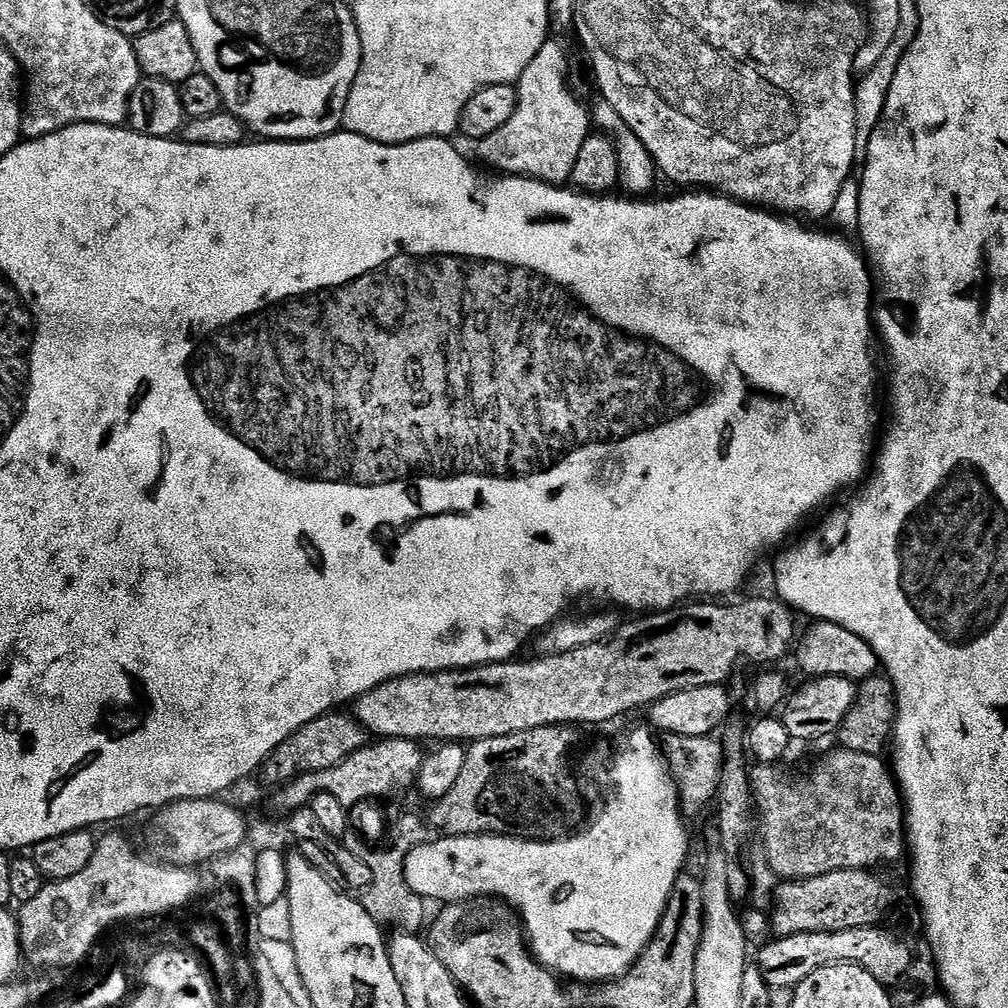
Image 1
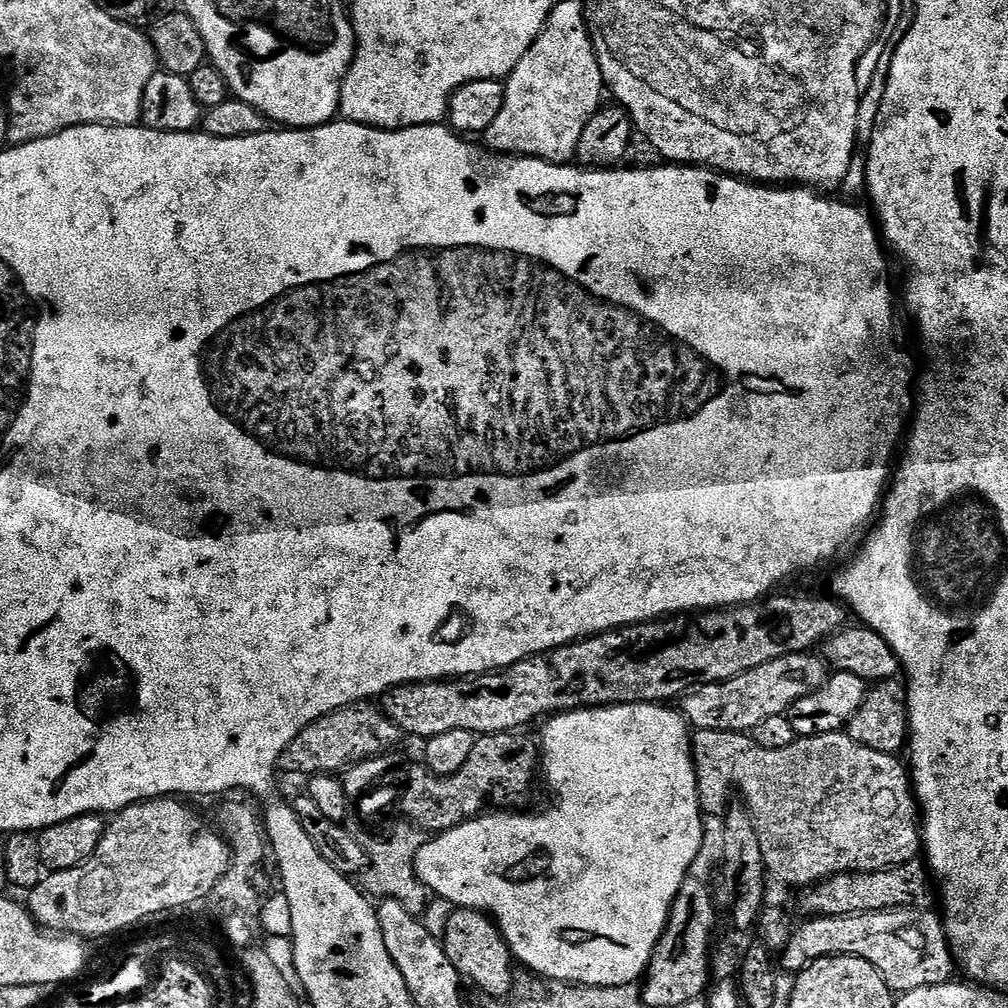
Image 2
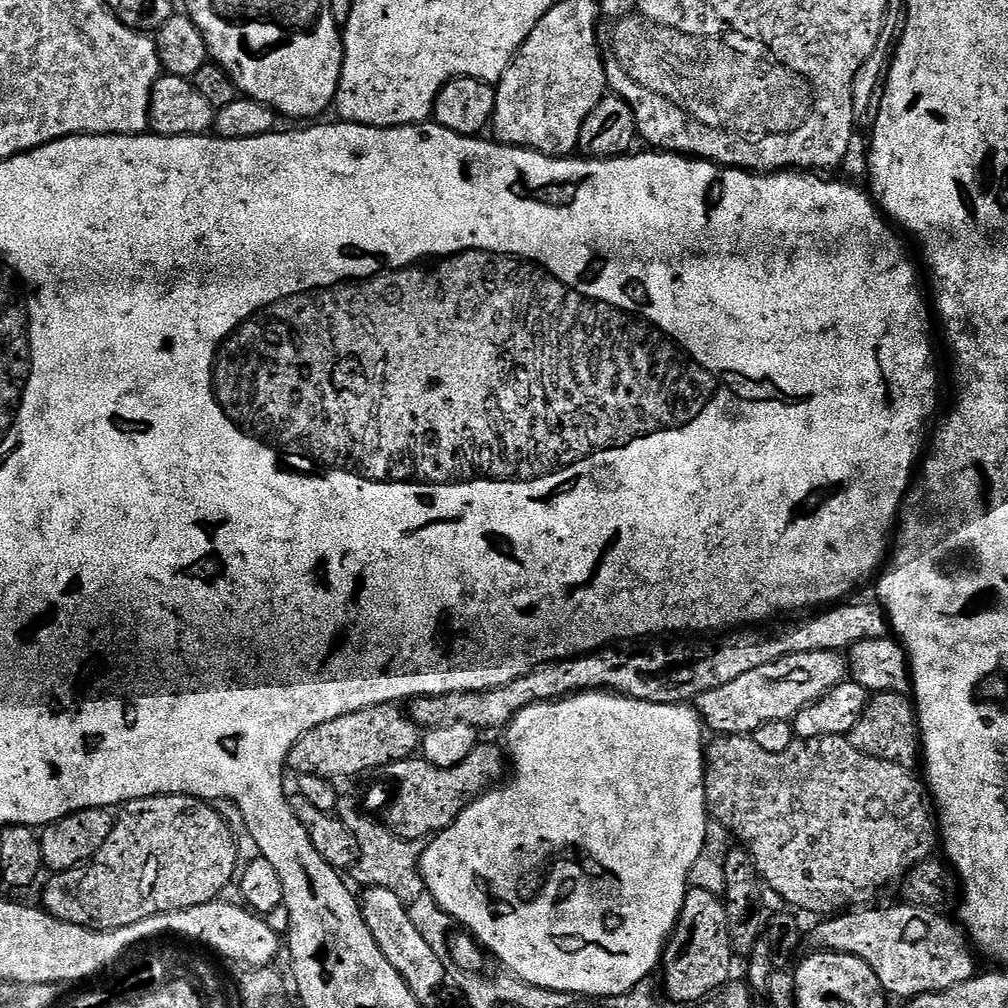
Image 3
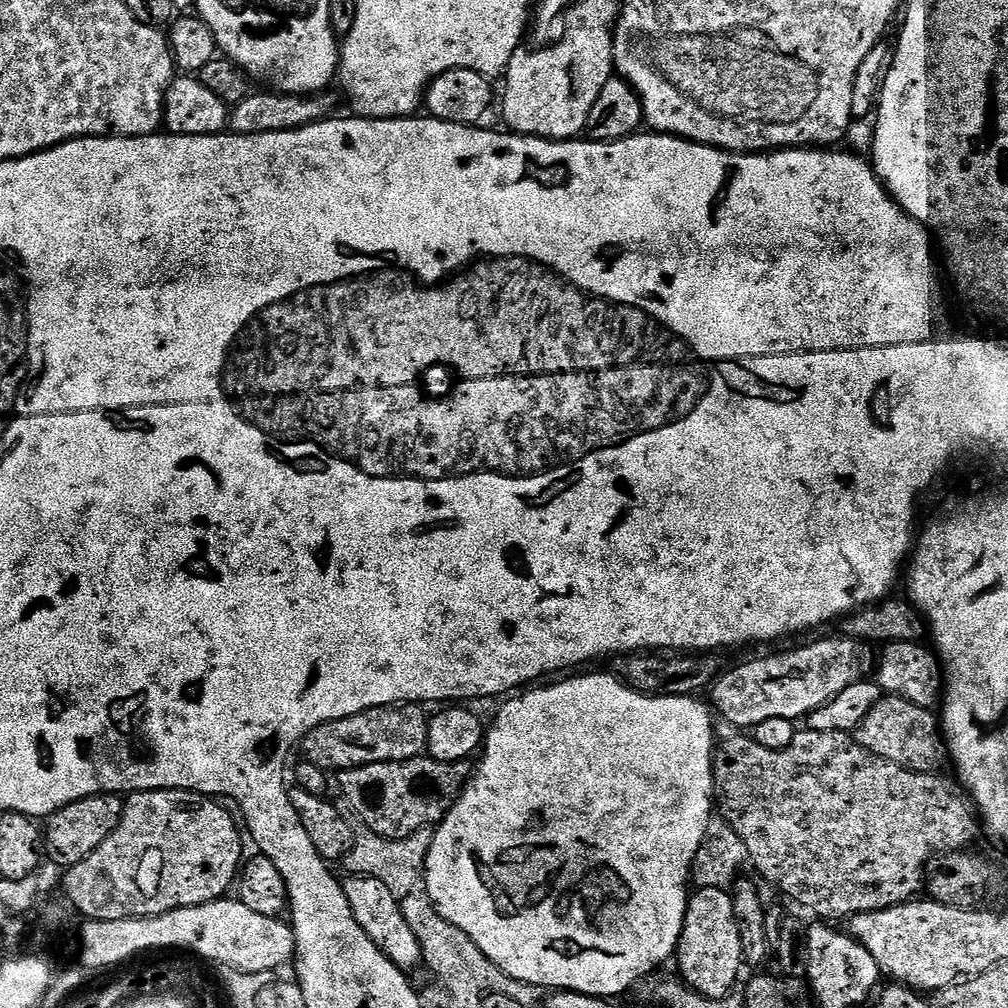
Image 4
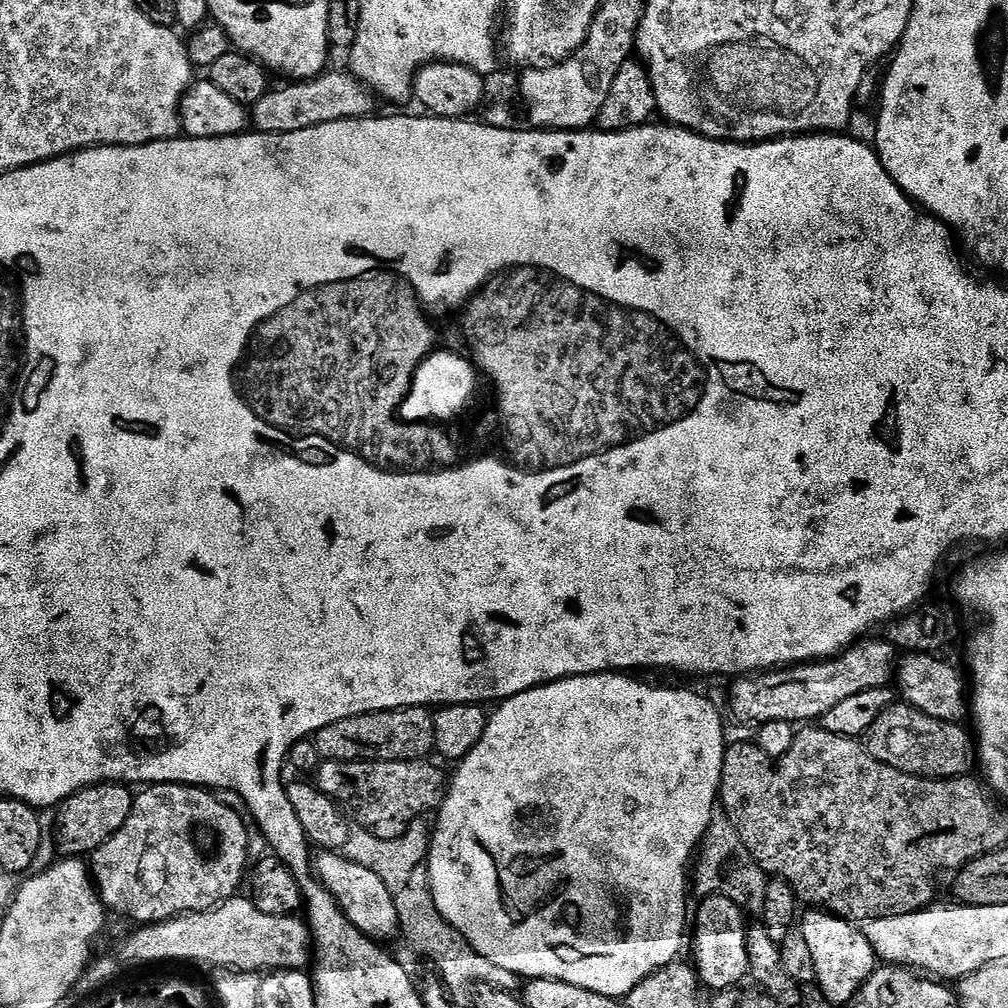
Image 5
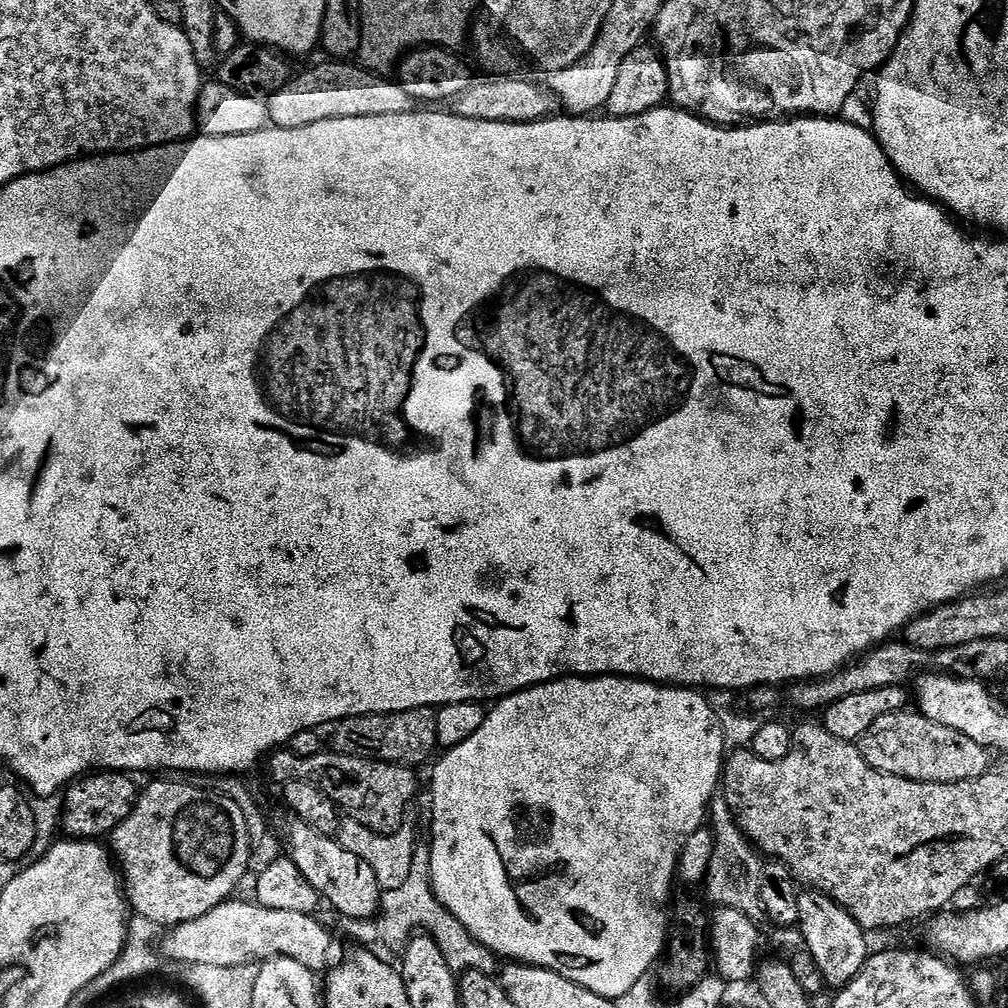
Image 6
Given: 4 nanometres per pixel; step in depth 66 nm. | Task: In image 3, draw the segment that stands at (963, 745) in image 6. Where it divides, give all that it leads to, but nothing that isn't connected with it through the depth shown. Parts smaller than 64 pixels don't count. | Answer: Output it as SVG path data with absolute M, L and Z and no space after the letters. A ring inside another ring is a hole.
M878 692L869 699L862 718L858 718L846 738L854 750L862 750L862 754L870 754L870 758L882 758L903 768L915 769L922 756L920 733L916 705L905 693Z

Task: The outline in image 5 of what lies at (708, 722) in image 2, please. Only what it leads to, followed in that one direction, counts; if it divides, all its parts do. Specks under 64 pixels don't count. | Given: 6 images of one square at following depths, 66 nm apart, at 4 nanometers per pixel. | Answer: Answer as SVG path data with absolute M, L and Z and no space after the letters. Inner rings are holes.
M861 638L851 648L844 649L838 656L815 662L794 664L786 668L774 668L759 674L749 674L731 681L730 685L730 712L741 725L759 726L766 722L790 722L796 724L800 720L804 722L819 721L826 710L834 710L845 698L854 694L862 694L862 690L878 690L887 688L893 683L898 667L898 650L886 638L872 640L873 638Z

